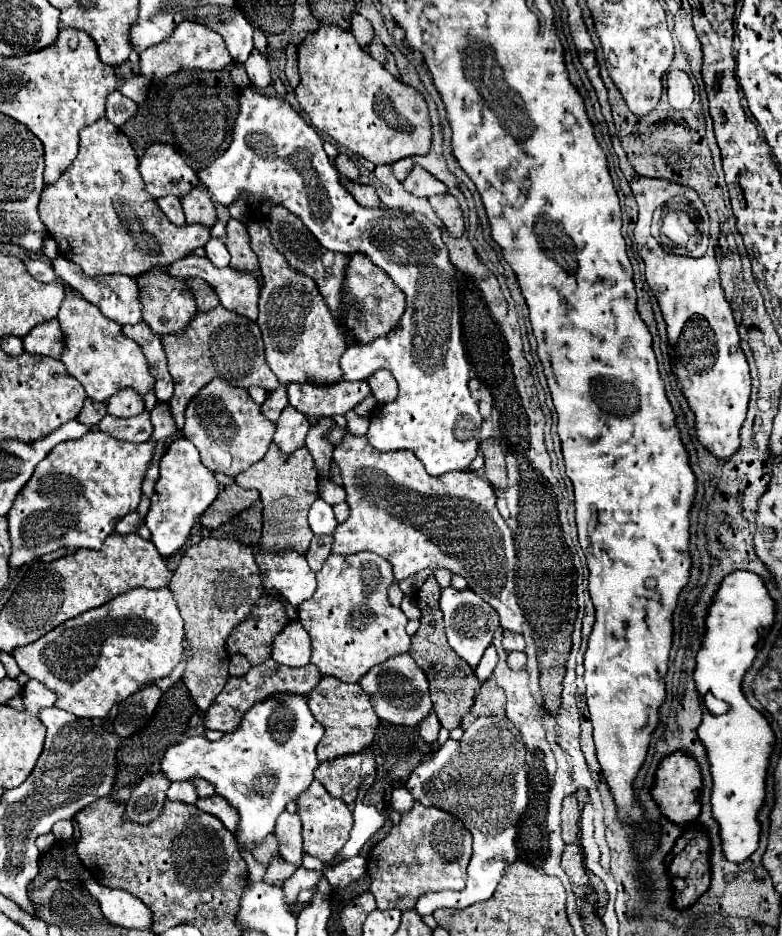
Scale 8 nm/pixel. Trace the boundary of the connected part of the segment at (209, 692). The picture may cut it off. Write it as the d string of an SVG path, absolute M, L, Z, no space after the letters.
M202 539L198 545L190 547L184 555L182 561L178 565L178 569L174 571L174 577L168 583L168 589L174 593L174 599L178 603L180 615L184 619L184 631L192 649L192 657L186 663L186 671L184 671L184 683L192 695L192 699L196 701L200 711L206 711L210 707L210 703L216 699L216 695L222 691L224 683L228 681L228 649L226 649L226 639L228 635L236 629L238 623L242 623L250 609L254 607L254 603L260 599L260 595L264 593L264 587L260 585L260 569L256 569L256 559L252 557L252 549L244 547L236 541L228 541L228 539Z

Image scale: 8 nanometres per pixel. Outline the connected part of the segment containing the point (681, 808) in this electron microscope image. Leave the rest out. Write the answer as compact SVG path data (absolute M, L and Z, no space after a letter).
M674 751L668 757L664 757L664 761L658 767L656 773L656 785L652 789L652 795L656 799L656 803L660 805L662 813L678 823L678 825L686 825L696 821L696 817L700 815L702 803L700 803L700 791L702 791L702 771L700 771L700 763L686 751Z

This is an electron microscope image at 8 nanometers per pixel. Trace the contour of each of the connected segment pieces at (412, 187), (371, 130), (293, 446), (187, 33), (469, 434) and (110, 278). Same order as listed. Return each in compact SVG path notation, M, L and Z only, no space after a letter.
M414 165L412 173L404 179L404 187L416 197L432 197L446 191L446 185L420 165Z
M322 25L298 47L300 85L296 97L312 125L340 147L372 161L392 165L404 157L426 155L432 145L432 125L426 99L412 85L392 77L384 65L366 53L350 31Z
M286 405L278 423L276 423L276 433L274 433L274 443L282 453L294 453L296 449L304 447L304 437L308 433L310 425L304 413L294 409L292 405Z
M194 21L180 23L174 29L172 37L168 37L160 45L148 47L140 53L140 71L148 79L162 79L162 77L168 77L170 73L176 73L180 69L218 71L230 63L232 63L232 57L224 45L224 39L216 31L212 31L200 23L194 23Z
M246 88L240 92L240 113L232 129L232 143L210 165L210 169L204 167L198 177L200 183L210 189L214 199L224 205L232 203L242 191L250 191L250 195L260 203L268 201L270 205L284 205L290 213L302 219L322 247L328 251L340 251L344 255L366 253L374 265L392 277L392 281L406 293L406 311L400 319L400 327L388 337L380 337L368 345L348 347L340 359L344 377L340 377L338 383L366 381L380 369L390 371L398 381L398 397L396 401L374 409L370 415L370 429L366 433L368 441L378 451L412 451L434 477L450 471L466 471L472 459L478 455L480 427L484 421L478 411L478 401L472 399L468 389L470 361L468 357L460 357L460 353L452 353L452 349L448 349L448 337L452 337L452 333L448 333L448 321L452 321L452 309L456 309L456 301L462 301L466 293L466 277L448 259L448 249L440 239L440 229L424 215L404 213L400 209L364 209L358 205L354 197L340 185L340 175L328 161L322 145L324 141L320 133L308 125L286 99L276 95L261 95Z
M50 259L54 271L58 273L58 277L62 277L72 289L76 289L86 301L90 301L92 305L96 305L108 319L120 323L120 325L136 325L142 321L142 313L140 313L140 303L138 303L138 283L134 277L126 277L126 275L104 275L104 277L88 277L82 273L80 267L76 267L72 261L68 259Z

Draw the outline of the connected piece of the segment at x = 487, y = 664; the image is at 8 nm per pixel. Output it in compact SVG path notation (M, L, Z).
M490 645L490 647L486 649L484 657L482 657L482 661L480 661L480 665L476 667L476 677L480 679L480 683L484 681L484 677L490 677L490 675L492 675L496 663L498 663L498 653L496 653L496 647Z

